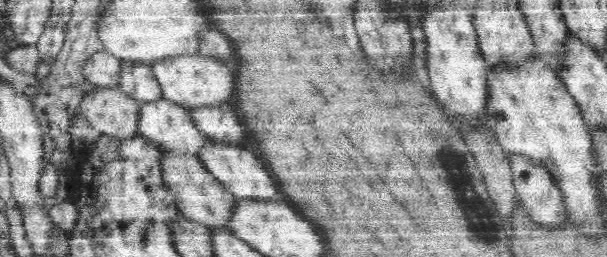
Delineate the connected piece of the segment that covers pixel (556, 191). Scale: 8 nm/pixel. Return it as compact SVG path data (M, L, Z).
M515 154L508 159L511 162L512 175L515 178L514 185L522 210L530 215L530 219L534 219L538 225L546 229L563 229L562 225L568 219L566 204L560 188L554 183L552 174L544 169L541 162L534 162L524 154Z

